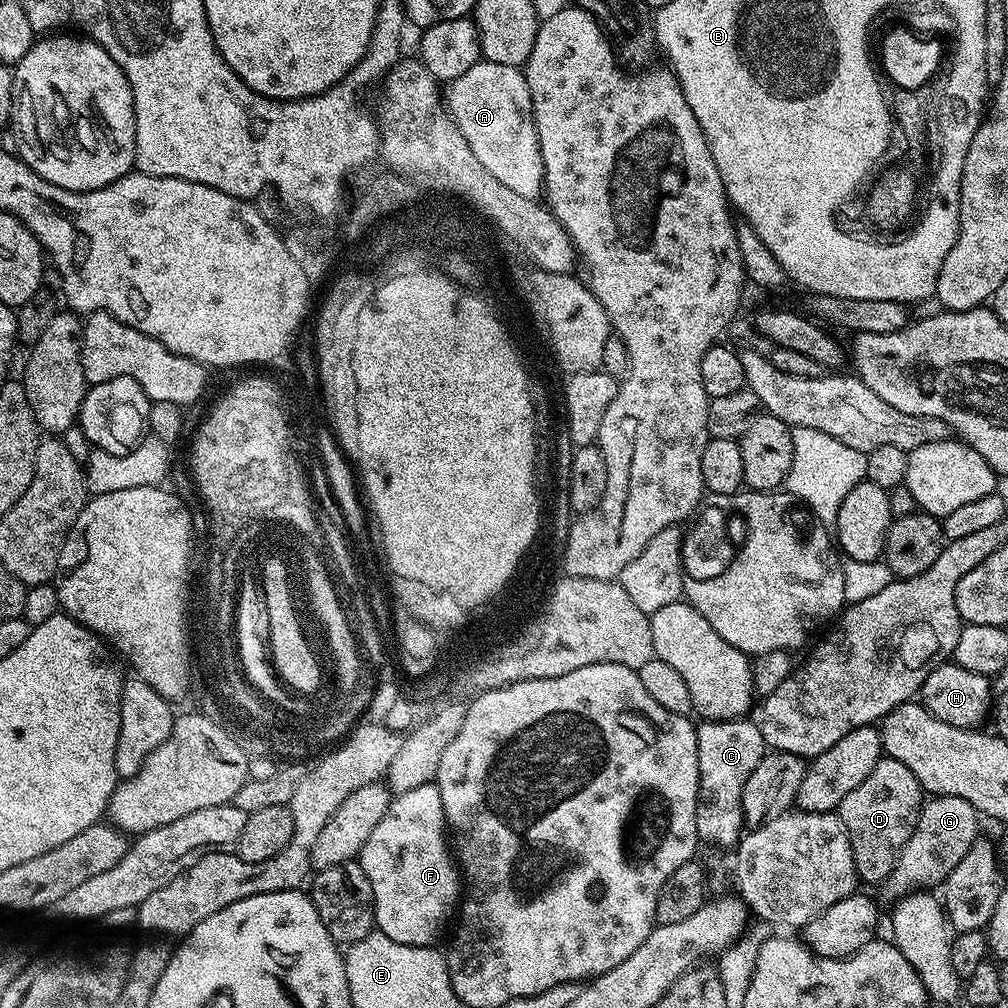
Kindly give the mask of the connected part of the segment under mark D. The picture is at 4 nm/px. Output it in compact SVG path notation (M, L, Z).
M885 755L866 774L865 780L846 798L842 798L838 815L850 838L850 850L854 854L857 877L868 884L883 885L896 865L900 851L906 846L910 834L916 828L920 809L926 803L926 793L918 778L910 774L910 766L902 766L894 757Z

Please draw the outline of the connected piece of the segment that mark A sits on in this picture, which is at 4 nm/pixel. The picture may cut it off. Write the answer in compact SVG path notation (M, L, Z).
M483 59L466 70L460 78L447 83L444 101L449 116L470 143L470 148L478 158L478 162L482 163L482 166L485 166L498 182L509 187L514 194L531 200L539 199L543 193L544 167L541 148L538 146L537 130L533 122L532 95L523 69Z

